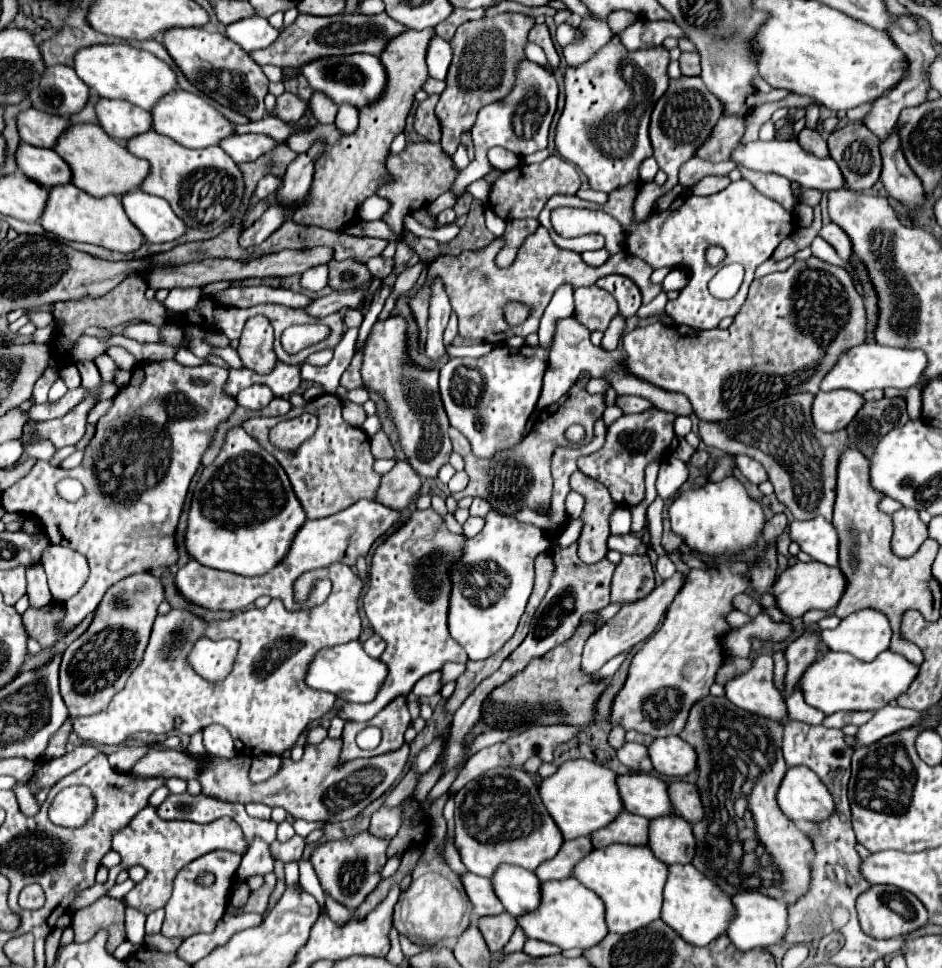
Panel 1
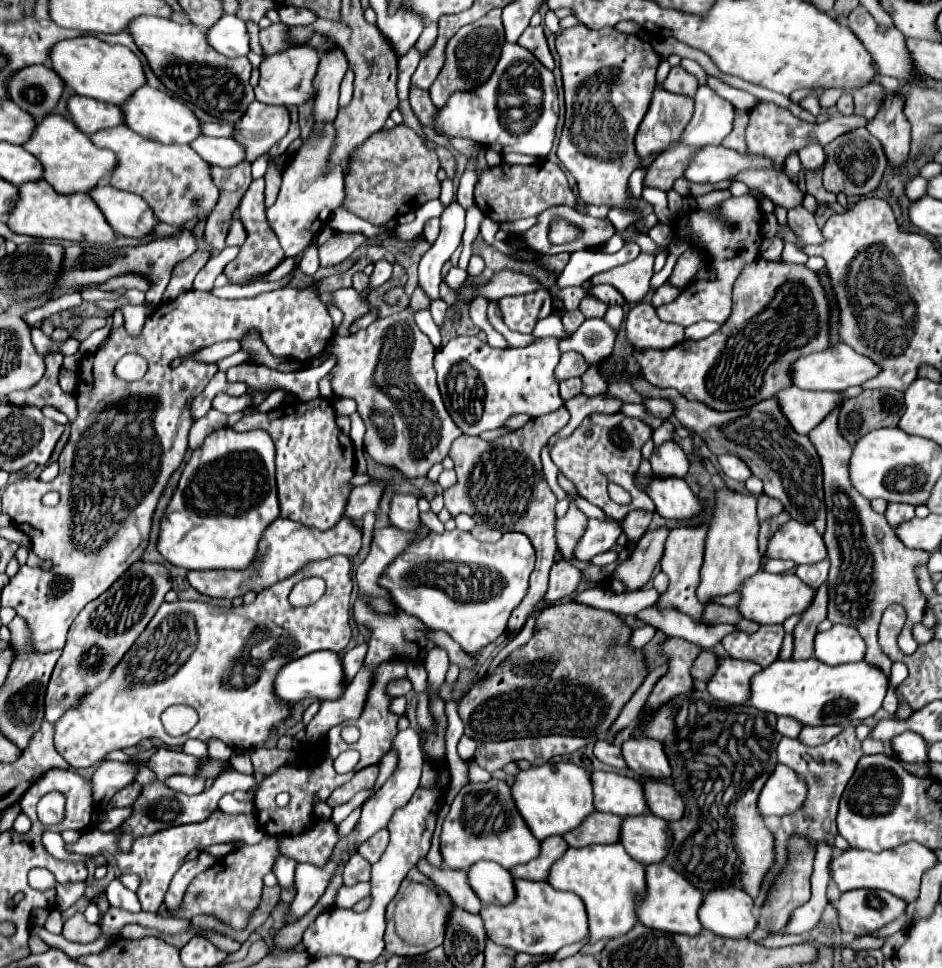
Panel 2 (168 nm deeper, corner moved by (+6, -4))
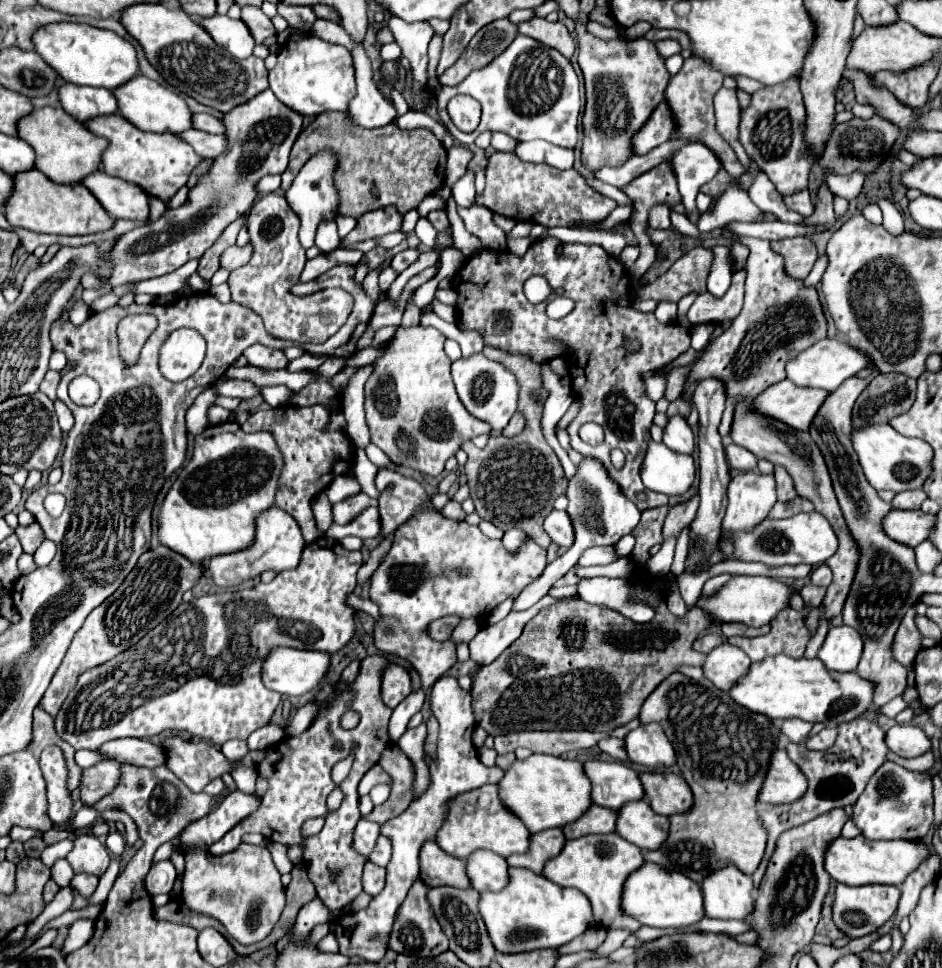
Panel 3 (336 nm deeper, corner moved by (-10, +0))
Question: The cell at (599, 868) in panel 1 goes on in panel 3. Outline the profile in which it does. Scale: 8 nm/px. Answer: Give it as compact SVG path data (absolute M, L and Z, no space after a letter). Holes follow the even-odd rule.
M588 834L576 840L568 840L562 848L562 856L548 860L544 866L544 876L558 886L578 888L592 902L596 924L602 928L628 928L635 932L640 922L622 910L622 894L626 878L644 864L644 852L624 840L620 834Z

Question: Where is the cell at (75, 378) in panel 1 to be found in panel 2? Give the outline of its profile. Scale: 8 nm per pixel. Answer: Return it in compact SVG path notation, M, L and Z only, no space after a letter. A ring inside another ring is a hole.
M60 370L60 388L64 392L74 392L74 388L78 388L78 374L70 372L70 370Z

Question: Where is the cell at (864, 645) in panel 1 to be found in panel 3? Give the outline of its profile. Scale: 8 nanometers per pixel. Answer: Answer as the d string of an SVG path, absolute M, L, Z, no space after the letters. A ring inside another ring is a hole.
M838 626L830 628L828 636L818 652L818 658L830 668L838 672L856 670L862 658L864 642L862 636L852 626Z

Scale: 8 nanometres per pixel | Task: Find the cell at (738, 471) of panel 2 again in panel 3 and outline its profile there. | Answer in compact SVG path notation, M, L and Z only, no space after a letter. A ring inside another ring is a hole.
M730 444L726 448L726 454L728 454L728 464L734 468L734 470L740 470L740 472L750 472L750 470L756 470L758 468L758 458L748 452L746 448L740 448L736 444Z

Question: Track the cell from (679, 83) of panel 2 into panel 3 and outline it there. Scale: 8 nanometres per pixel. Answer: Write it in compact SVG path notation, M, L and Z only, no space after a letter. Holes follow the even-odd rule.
M692 56L692 58L684 60L682 70L676 76L670 78L670 84L666 88L666 100L668 100L670 108L672 108L672 112L676 114L676 122L678 122L676 136L696 136L696 138L700 138L708 148L712 148L716 152L716 156L720 156L720 160L724 164L724 170L730 176L738 178L738 176L742 176L746 172L744 166L738 162L732 148L724 140L720 140L720 136L716 136L716 132L712 132L712 128L714 128L712 98L720 90L722 80L724 80L722 72L710 68L702 58Z

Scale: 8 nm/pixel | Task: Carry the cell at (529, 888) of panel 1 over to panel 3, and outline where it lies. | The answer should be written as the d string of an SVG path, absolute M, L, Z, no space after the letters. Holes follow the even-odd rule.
M480 850L474 852L468 860L466 860L466 872L468 878L472 882L472 888L478 892L498 892L504 890L510 882L508 876L508 862L502 856L496 856L494 852L488 850Z

